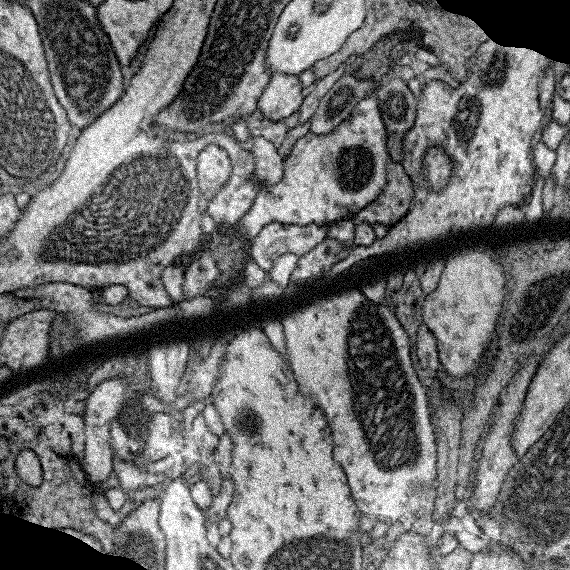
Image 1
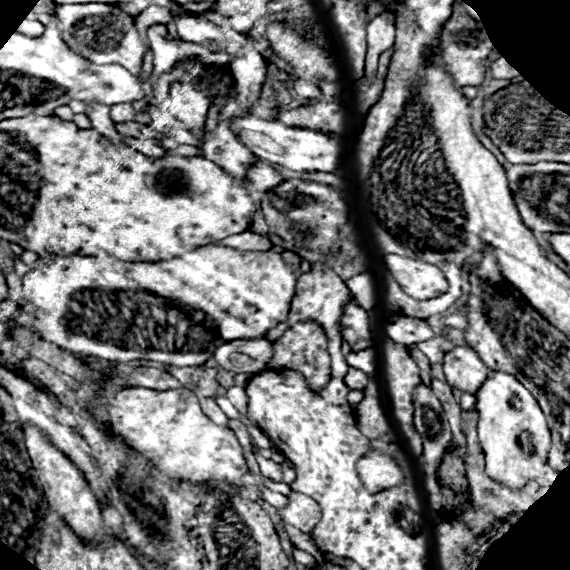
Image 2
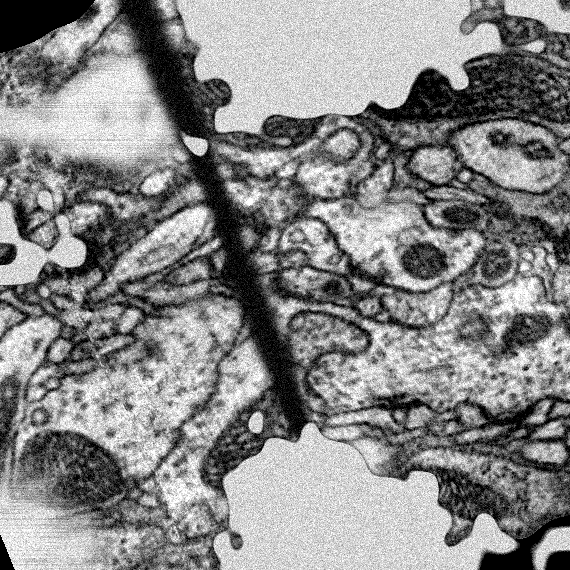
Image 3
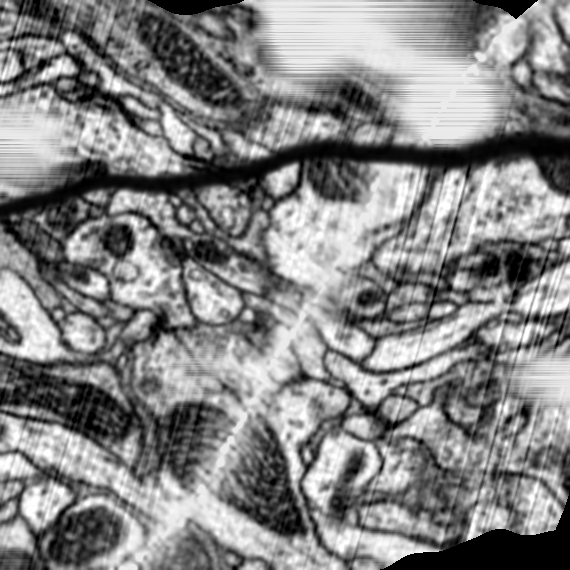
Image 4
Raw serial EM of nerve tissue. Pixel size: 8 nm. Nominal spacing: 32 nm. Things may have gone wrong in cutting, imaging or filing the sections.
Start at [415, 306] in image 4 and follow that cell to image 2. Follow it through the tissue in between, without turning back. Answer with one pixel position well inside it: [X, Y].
[262, 176]

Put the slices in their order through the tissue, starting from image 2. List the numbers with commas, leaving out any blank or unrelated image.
2, 1, 3, 4

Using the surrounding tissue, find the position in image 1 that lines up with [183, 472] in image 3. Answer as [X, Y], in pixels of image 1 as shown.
[373, 484]

